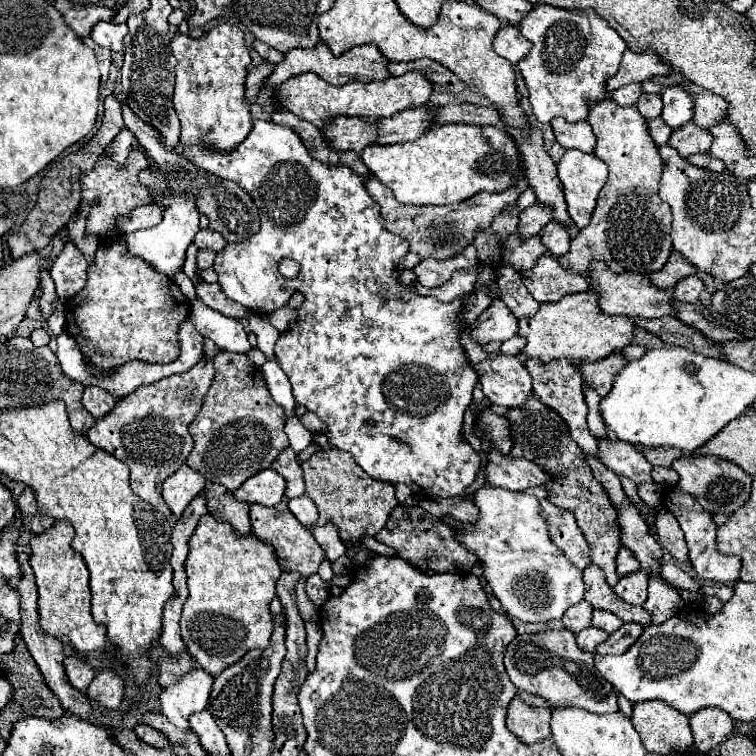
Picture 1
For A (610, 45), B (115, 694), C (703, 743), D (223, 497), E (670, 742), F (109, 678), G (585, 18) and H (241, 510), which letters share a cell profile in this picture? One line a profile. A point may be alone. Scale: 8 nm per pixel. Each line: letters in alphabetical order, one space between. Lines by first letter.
A G
B F
C
D H
E

